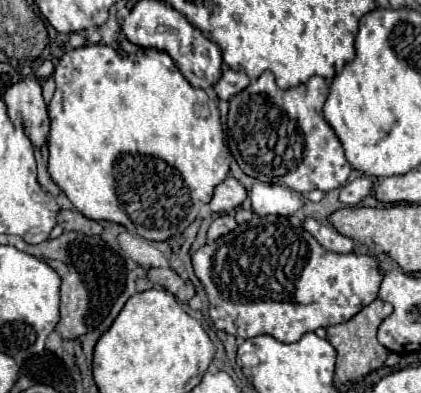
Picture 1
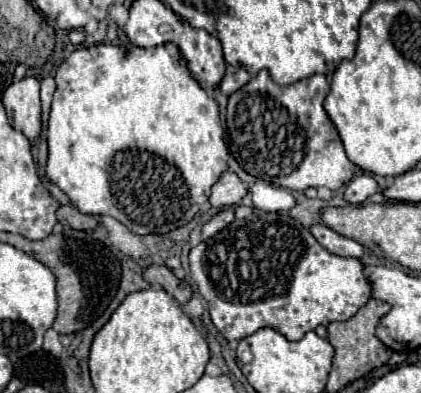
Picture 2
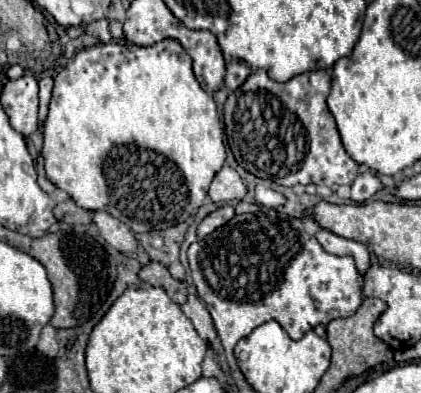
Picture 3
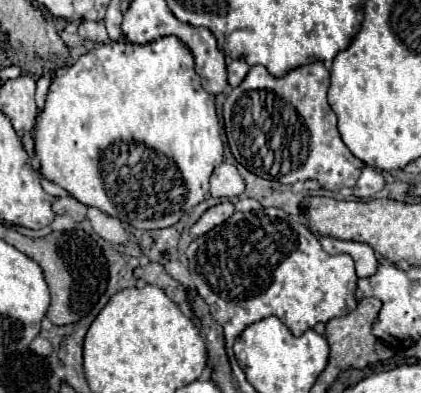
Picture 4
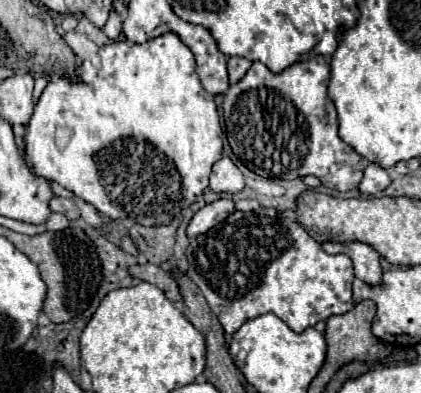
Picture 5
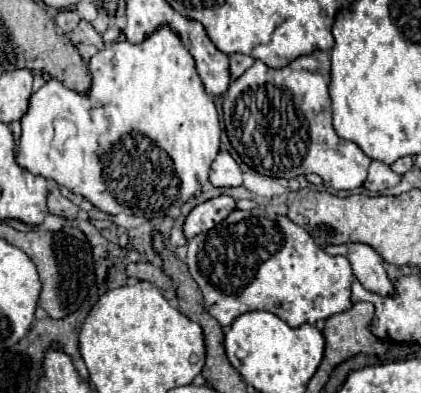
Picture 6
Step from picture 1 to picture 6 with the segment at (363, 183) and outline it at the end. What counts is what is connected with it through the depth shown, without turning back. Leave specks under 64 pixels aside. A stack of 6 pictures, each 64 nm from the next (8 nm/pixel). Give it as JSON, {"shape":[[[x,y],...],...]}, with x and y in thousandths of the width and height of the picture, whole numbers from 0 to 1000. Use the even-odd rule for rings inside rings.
{"shape":[[[888,407],[888,412],[879,417],[879,427],[874,427],[874,453],[869,453],[865,473],[869,473],[879,489],[907,489],[907,483],[917,483],[917,478],[941,473],[950,458],[955,458],[955,448],[941,443],[941,438],[931,438],[922,417]]]}

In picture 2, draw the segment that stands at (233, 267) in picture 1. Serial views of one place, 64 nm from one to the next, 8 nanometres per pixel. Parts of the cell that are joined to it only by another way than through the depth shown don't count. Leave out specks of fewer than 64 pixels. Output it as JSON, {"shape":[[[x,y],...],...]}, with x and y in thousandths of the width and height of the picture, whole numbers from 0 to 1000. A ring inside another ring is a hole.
{"shape":[[[599,539],[589,555],[556,560],[504,611],[485,611],[451,636],[456,707],[494,768],[499,809],[513,840],[546,870],[603,850],[613,835],[646,830],[684,865],[713,865],[751,830],[779,830],[798,814],[836,809],[879,758],[879,718],[865,702],[865,672],[846,656],[812,656],[770,636],[732,580],[665,539]]]}

